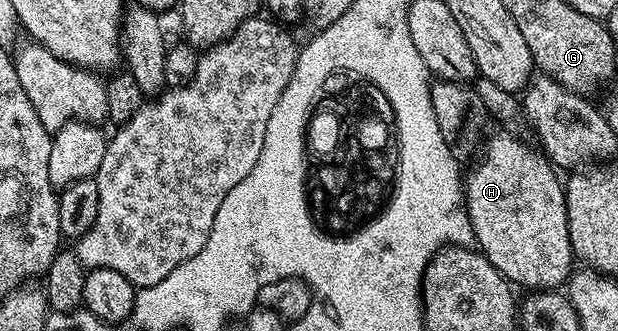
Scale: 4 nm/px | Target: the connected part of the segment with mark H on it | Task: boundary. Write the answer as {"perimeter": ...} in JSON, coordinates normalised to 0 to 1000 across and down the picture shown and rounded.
{"perimeter":[[[796,405],[785,420],[783,450],[778,456],[780,480],[777,465],[765,492],[769,502],[762,508],[761,526],[757,514],[751,538],[754,637],[767,692],[772,752],[833,867],[853,864],[850,873],[858,882],[914,867],[930,813],[932,782],[919,713],[911,541],[903,541],[905,517],[875,450],[862,438],[858,444],[832,405]]]}

